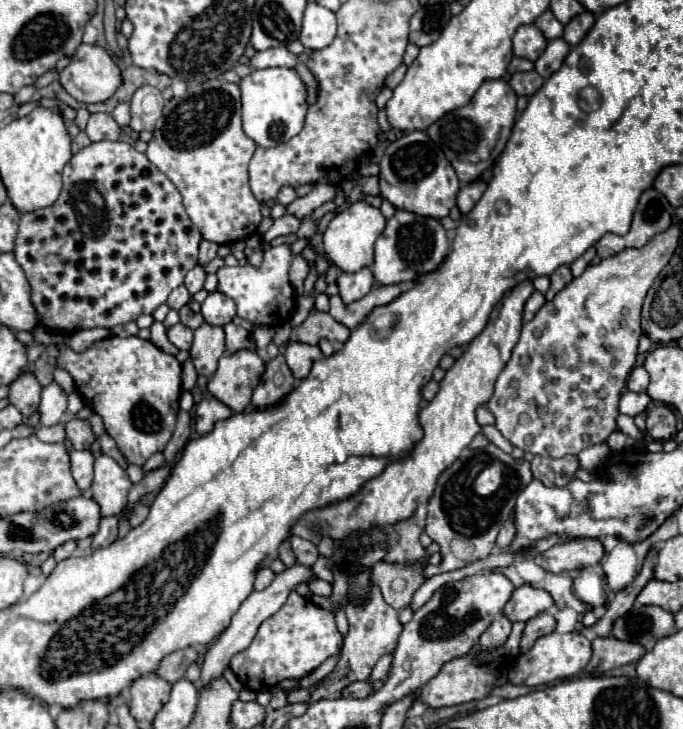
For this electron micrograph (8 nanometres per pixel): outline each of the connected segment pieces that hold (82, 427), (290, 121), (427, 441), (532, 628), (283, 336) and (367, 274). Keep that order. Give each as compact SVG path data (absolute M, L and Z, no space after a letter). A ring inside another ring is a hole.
M72 418L70 422L66 422L66 436L72 440L72 446L76 450L90 448L96 438L90 428L90 420L80 420L80 418Z
M264 68L252 70L240 82L242 88L242 122L244 132L264 148L278 146L294 138L302 126L306 108L306 86L294 68Z
M524 280L500 298L498 306L494 306L490 314L486 328L464 348L464 354L456 358L452 368L446 370L438 394L424 406L424 410L420 410L418 422L424 430L424 436L412 446L410 454L406 458L390 462L382 474L370 478L354 496L336 504L328 504L324 508L304 512L292 526L292 534L306 538L314 544L318 544L322 536L340 540L356 530L368 530L376 524L394 524L398 520L404 520L414 514L420 502L428 502L438 476L460 456L460 452L480 432L474 410L486 404L492 396L492 384L510 360L510 352L520 338L524 302L534 291L533 283Z
M542 612L542 614L530 618L530 620L526 622L526 630L524 630L522 640L520 640L520 654L528 652L540 636L550 634L554 628L556 628L556 620L554 620L554 616L548 614L548 612Z
M316 308L310 310L306 322L302 322L298 328L280 326L274 336L274 344L284 344L288 340L300 340L306 344L318 344L320 338L328 338L330 342L346 342L350 338L352 330L344 324L336 322L328 312L320 312Z
M362 268L354 274L348 274L348 272L342 272L336 280L338 284L338 294L342 298L344 304L352 304L354 300L360 300L362 296L366 296L372 286L374 286L374 276L372 276L372 270L370 268Z

